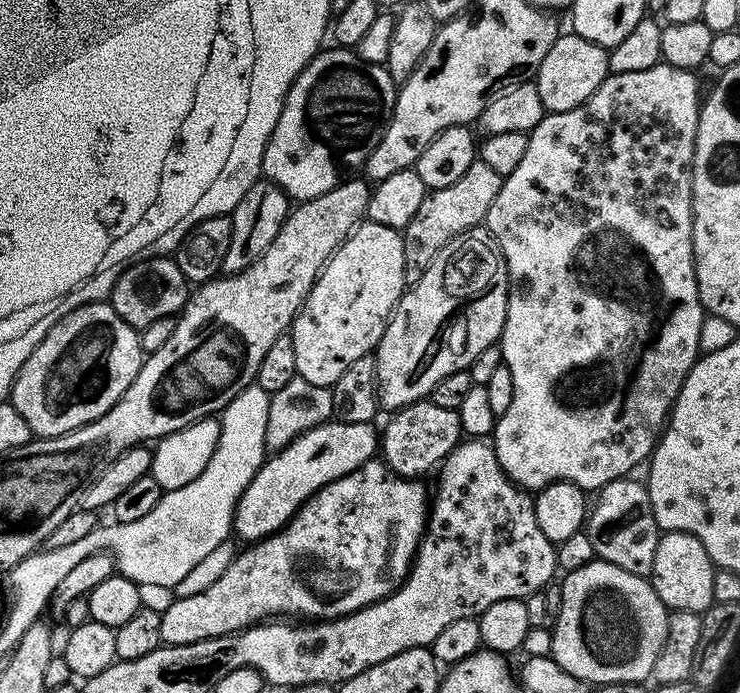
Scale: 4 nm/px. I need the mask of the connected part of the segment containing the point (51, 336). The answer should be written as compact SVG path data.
M108 302L82 304L72 312L65 312L59 322L44 335L44 341L26 358L22 370L12 384L10 402L26 418L33 437L61 436L84 424L102 418L126 394L130 382L138 378L146 353L140 345L140 334L122 320Z

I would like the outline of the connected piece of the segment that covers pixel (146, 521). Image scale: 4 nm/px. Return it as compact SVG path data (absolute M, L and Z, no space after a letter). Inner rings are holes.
M255 383L242 390L242 394L238 394L238 398L234 398L234 402L227 404L223 412L219 413L218 446L214 446L214 454L210 462L206 462L206 470L202 470L194 482L186 482L186 486L178 486L178 490L164 492L158 506L154 506L150 514L138 518L138 522L112 522L109 528L97 526L78 542L58 549L45 547L27 556L23 564L17 564L7 573L6 580L12 587L13 598L21 600L24 605L9 614L4 624L5 630L13 634L25 632L28 625L38 618L32 603L35 600L51 601L58 582L66 578L66 573L78 566L82 558L95 552L109 553L116 561L116 572L140 585L140 606L158 613L170 610L178 597L202 594L206 586L218 582L218 578L226 574L238 551L237 545L224 540L228 535L233 535L236 507L246 486L250 486L254 474L258 474L264 464L269 451L266 428L270 402L271 395ZM175 584L176 593L172 593L168 588Z

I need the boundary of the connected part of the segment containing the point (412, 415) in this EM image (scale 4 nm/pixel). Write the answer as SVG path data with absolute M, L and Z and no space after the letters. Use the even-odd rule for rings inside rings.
M431 398L419 400L405 408L395 409L389 416L392 417L389 418L388 425L382 428L378 448L384 463L398 476L423 477L423 472L430 471L432 467L433 471L455 450L462 439L460 419L456 410L434 406Z

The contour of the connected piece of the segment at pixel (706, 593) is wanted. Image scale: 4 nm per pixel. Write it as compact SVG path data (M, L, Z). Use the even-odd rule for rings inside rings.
M665 532L658 542L658 550L654 550L652 589L671 611L690 610L703 614L714 603L714 574L717 570L710 554L706 554L706 546L702 546L694 534Z

